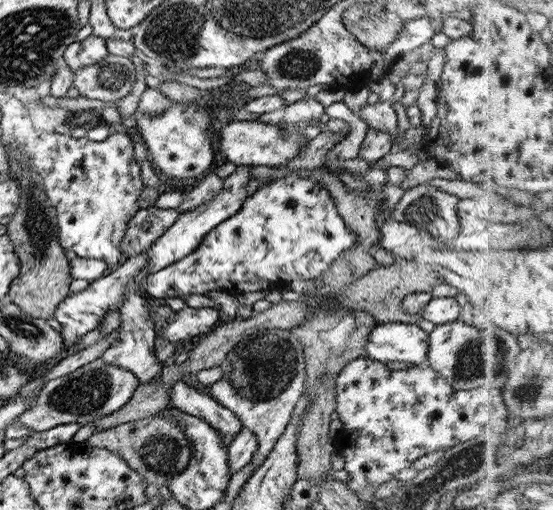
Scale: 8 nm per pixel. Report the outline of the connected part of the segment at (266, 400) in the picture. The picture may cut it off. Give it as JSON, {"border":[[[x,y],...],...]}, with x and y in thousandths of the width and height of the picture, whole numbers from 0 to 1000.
{"border":[[[477,645],[438,665],[394,716],[401,739],[380,755],[378,778],[418,806],[463,861],[463,886],[448,935],[481,904],[524,825],[532,796],[552,771],[550,718],[544,673],[524,647],[514,645]]]}

